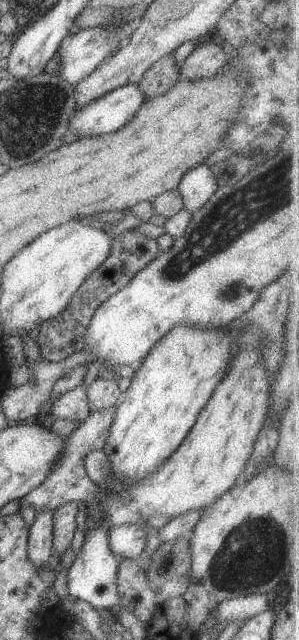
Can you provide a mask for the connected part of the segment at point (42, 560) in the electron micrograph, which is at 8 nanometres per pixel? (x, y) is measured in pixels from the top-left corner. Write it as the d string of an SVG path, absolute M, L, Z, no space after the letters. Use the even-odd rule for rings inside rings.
M51 510L37 512L28 528L26 554L34 568L40 568L49 563L49 557L51 557L52 513Z

